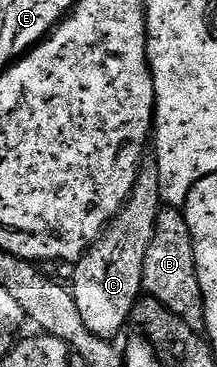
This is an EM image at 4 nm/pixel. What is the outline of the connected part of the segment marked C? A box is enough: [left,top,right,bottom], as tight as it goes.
[70,159,161,341]

